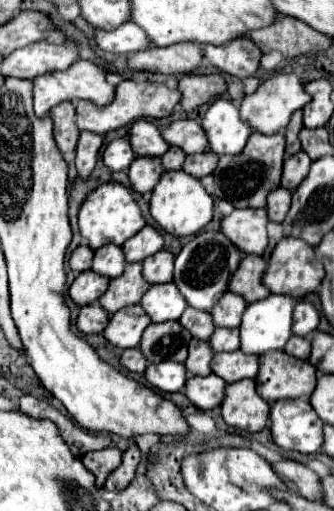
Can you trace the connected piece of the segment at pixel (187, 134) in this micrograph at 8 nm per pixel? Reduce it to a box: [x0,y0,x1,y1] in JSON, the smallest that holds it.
[162,119,208,153]

